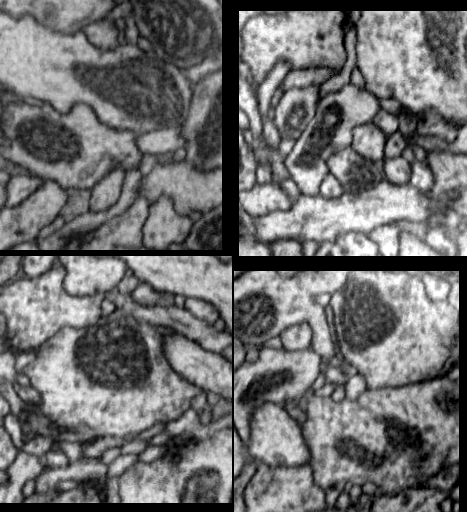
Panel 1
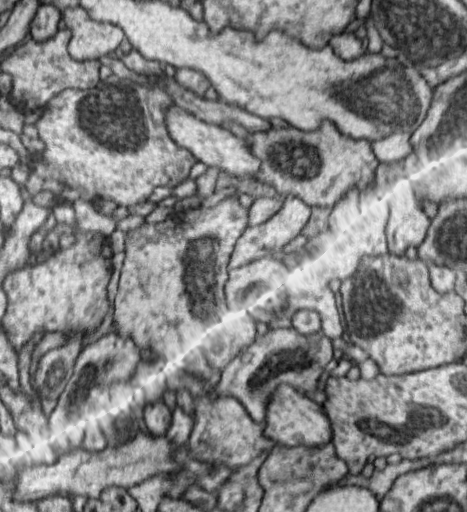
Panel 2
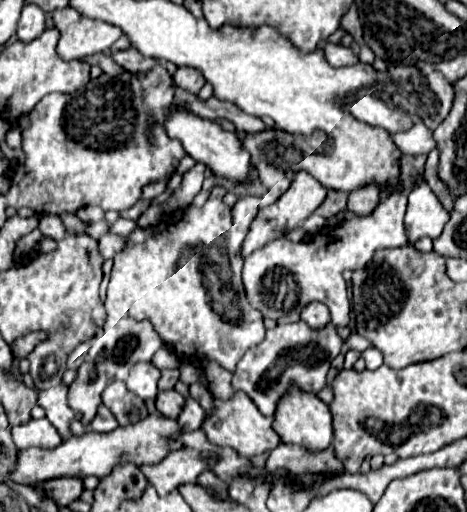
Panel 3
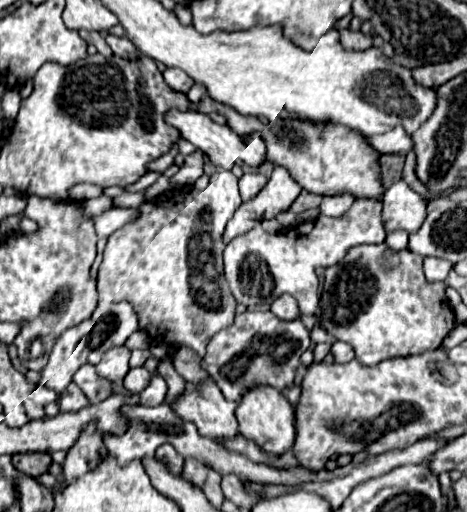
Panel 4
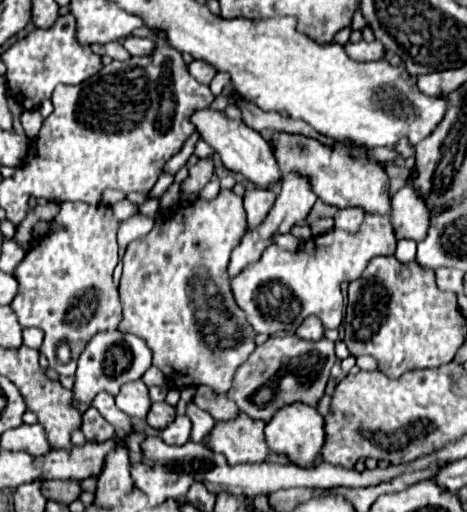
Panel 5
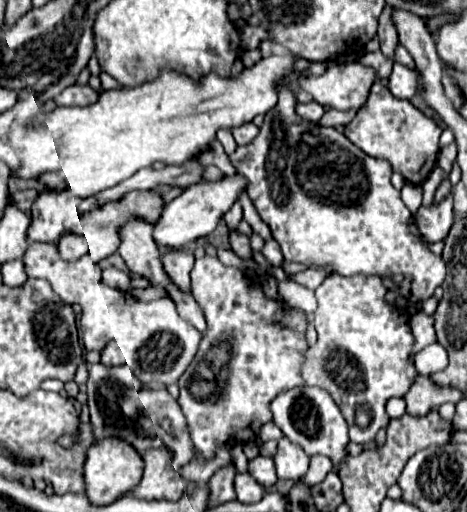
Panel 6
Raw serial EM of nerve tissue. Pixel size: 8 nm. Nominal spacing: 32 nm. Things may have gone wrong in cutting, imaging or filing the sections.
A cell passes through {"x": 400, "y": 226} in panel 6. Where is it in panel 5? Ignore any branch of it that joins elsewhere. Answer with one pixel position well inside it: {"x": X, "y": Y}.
{"x": 118, "y": 130}

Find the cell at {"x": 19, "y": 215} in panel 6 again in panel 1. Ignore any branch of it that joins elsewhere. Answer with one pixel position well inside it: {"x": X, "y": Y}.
{"x": 164, "y": 227}

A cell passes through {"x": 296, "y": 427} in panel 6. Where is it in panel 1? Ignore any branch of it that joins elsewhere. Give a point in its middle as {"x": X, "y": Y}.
{"x": 332, "y": 130}

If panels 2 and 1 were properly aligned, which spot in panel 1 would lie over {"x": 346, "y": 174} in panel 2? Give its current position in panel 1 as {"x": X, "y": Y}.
{"x": 107, "y": 162}

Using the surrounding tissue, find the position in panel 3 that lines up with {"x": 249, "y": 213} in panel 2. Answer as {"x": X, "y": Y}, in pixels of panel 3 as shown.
{"x": 236, "y": 210}

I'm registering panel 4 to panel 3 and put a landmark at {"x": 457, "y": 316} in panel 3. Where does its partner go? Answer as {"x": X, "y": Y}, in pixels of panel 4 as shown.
{"x": 431, "y": 313}

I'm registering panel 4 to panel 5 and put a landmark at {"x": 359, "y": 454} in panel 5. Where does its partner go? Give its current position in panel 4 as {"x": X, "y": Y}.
{"x": 333, "y": 450}

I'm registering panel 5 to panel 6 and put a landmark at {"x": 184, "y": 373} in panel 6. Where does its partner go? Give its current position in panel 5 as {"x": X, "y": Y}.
{"x": 249, "y": 323}

